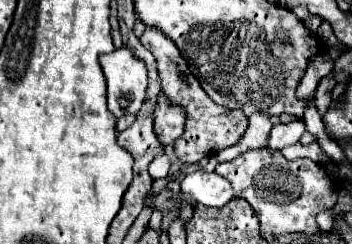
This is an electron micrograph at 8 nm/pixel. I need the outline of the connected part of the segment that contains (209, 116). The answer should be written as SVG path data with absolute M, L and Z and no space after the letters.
M147 27L143 31L143 35L139 37L139 41L157 59L157 69L159 69L163 93L169 95L171 103L183 105L185 113L187 113L185 133L175 141L175 155L183 163L199 163L203 157L207 157L211 153L217 153L217 151L221 151L225 147L235 145L243 137L243 133L247 129L247 117L241 111L231 111L227 107L221 107L221 105L213 103L205 95L205 91L201 89L201 85L197 83L197 79L191 75L191 71L187 67L187 61L179 53L177 45L169 37L165 37L163 31L159 31L157 27Z

